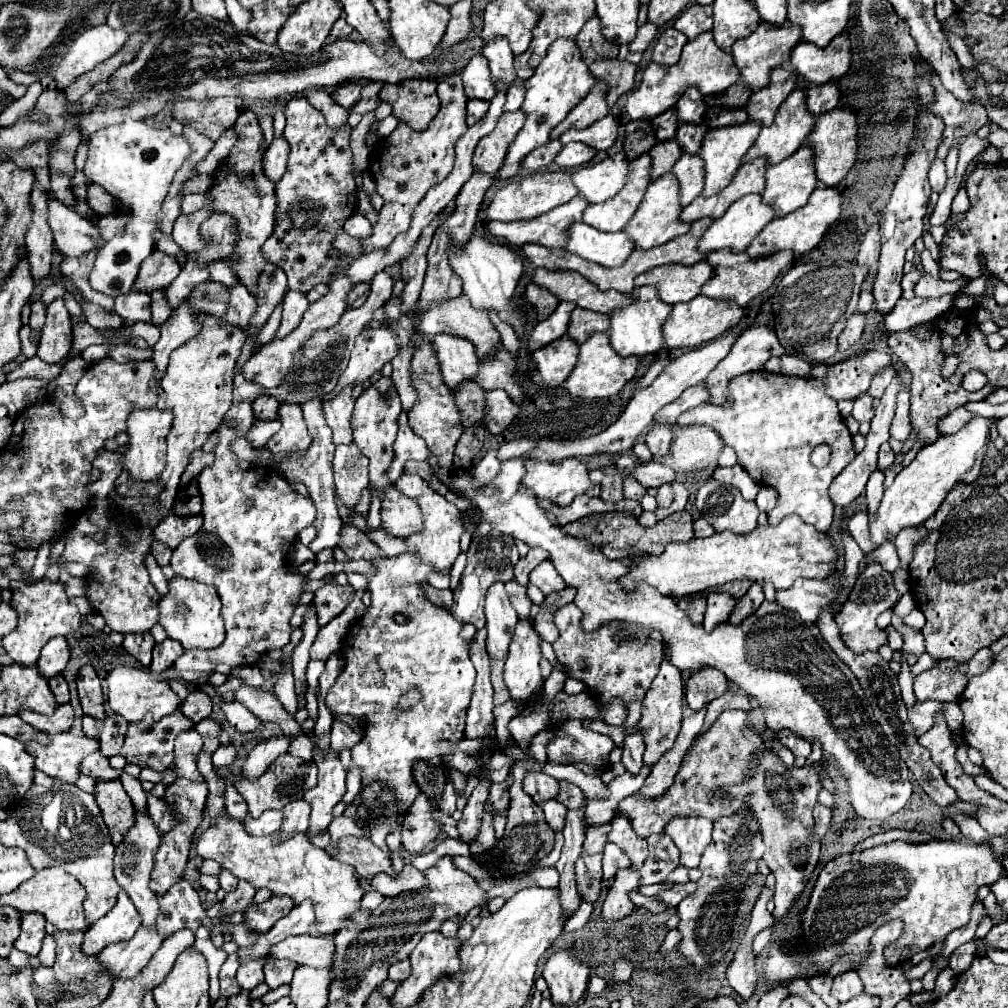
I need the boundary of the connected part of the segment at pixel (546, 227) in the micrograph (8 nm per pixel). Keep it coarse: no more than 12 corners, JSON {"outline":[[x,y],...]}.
{"outline":[[582,198],[518,222],[486,222],[508,246],[562,248],[566,226],[582,218]]}

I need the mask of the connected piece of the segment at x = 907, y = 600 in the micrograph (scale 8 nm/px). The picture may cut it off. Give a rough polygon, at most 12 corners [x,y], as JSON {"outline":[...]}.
{"outline":[[910,592],[898,600],[892,608],[898,618],[904,618],[912,608],[916,608]]}

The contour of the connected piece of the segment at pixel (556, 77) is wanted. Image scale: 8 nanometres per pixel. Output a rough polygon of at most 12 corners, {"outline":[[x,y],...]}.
{"outline":[[558,38],[526,80],[526,124],[500,178],[546,144],[598,82],[576,40]]}

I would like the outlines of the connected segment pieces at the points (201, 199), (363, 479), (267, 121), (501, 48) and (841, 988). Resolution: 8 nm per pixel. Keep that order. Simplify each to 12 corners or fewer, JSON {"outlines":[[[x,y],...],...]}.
{"outlines":[[[188,194],[182,200],[182,214],[202,210],[206,194]],[[350,444],[336,446],[336,492],[354,512],[368,488],[366,456]],[[260,118],[260,128],[264,136],[262,148],[274,140],[273,118]],[[508,38],[486,40],[482,54],[494,82],[516,78]],[[856,970],[838,974],[832,996],[846,1002],[862,994],[864,986]]]}

